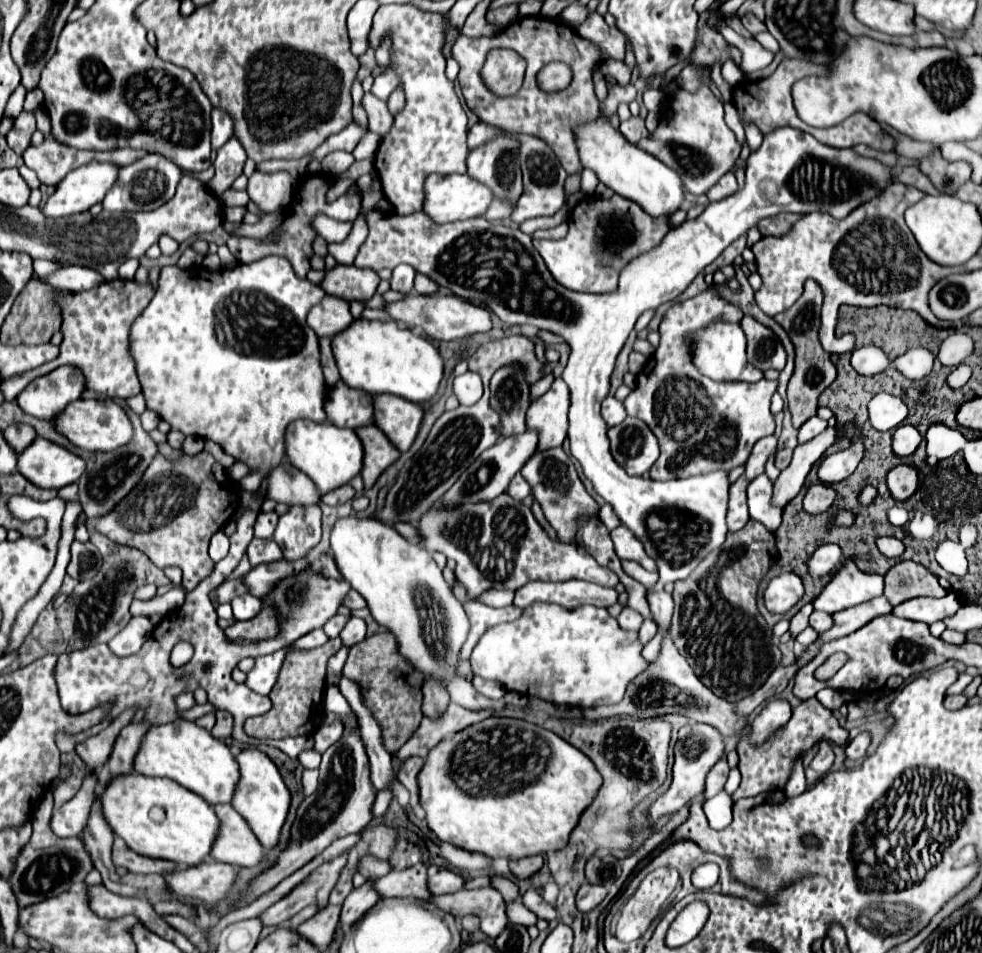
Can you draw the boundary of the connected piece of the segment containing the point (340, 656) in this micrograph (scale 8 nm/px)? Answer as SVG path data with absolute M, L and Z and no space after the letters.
M343 645L335 655L329 657L329 661L327 661L327 675L329 675L329 677L341 675L343 665L345 665L345 661L347 661L347 653L349 653L349 647Z

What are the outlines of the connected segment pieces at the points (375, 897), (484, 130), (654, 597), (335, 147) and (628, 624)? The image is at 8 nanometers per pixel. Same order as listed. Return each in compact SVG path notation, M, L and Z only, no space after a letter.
M367 879L367 883L363 883L361 887L353 889L345 903L343 903L343 911L341 911L341 927L349 927L355 921L359 921L377 901L379 901L379 893L375 889L375 881Z
M477 123L469 129L469 149L473 149L475 145L481 145L485 139L489 141L491 137L503 133L501 129L495 129L495 127L489 127L489 125L483 125L483 123Z
M653 591L647 595L647 601L651 605L651 611L655 613L655 619L663 627L669 627L669 621L673 615L673 597L665 591Z
M351 122L343 131L339 131L337 135L331 135L319 149L315 149L315 153L313 153L315 161L321 161L321 159L323 159L327 153L331 153L331 151L339 151L339 149L343 149L343 151L353 151L355 145L361 141L362 137L367 134L368 131L368 128L362 128L354 122Z
M625 607L625 609L621 611L621 615L617 617L619 627L625 629L625 631L639 631L643 620L643 617L639 613L635 613L633 609L627 609L627 607Z

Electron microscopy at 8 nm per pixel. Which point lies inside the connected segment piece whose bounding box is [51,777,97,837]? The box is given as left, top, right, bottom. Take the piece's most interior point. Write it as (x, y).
(68, 821)

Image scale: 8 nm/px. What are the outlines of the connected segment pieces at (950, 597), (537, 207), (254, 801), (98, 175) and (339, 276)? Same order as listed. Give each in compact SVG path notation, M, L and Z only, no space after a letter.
M949 591L947 597L941 597L941 599L935 599L935 597L907 599L893 609L893 615L903 617L903 619L911 619L911 621L923 621L923 623L931 625L935 621L943 621L947 617L953 617L959 607L961 607L959 597L953 591Z
M513 135L521 141L521 169L523 169L523 195L511 213L511 221L521 225L525 219L531 217L543 217L543 215L555 215L565 205L565 179L567 173L559 165L555 153L547 147L545 141L531 137L531 135Z
M245 749L237 755L237 761L239 761L241 779L239 779L239 789L235 789L235 801L231 801L231 805L245 817L245 821L257 833L261 845L265 849L275 849L291 807L291 791L285 785L277 765L265 753L257 749Z
M87 163L87 167L79 167L75 171L71 171L55 189L55 193L47 199L47 203L41 207L41 213L45 217L67 217L73 213L83 213L89 211L89 207L93 207L95 203L101 203L107 189L115 183L115 169L119 169L117 165L111 163Z
M337 265L325 273L321 287L327 295L341 297L345 301L367 301L373 297L379 285L379 275L371 269L359 269L355 265Z

